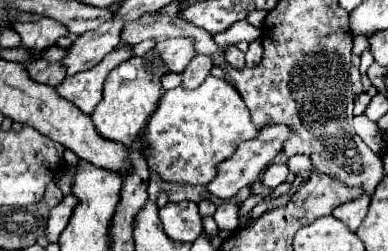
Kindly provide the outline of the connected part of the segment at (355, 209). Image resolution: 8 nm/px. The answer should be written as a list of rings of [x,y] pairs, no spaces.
[[[362,195],[358,199],[354,199],[354,201],[342,203],[342,207],[336,207],[332,215],[336,219],[340,219],[342,223],[346,223],[350,231],[356,231],[358,225],[362,223],[362,219],[368,213],[368,205],[370,205],[370,197],[368,195]]]

